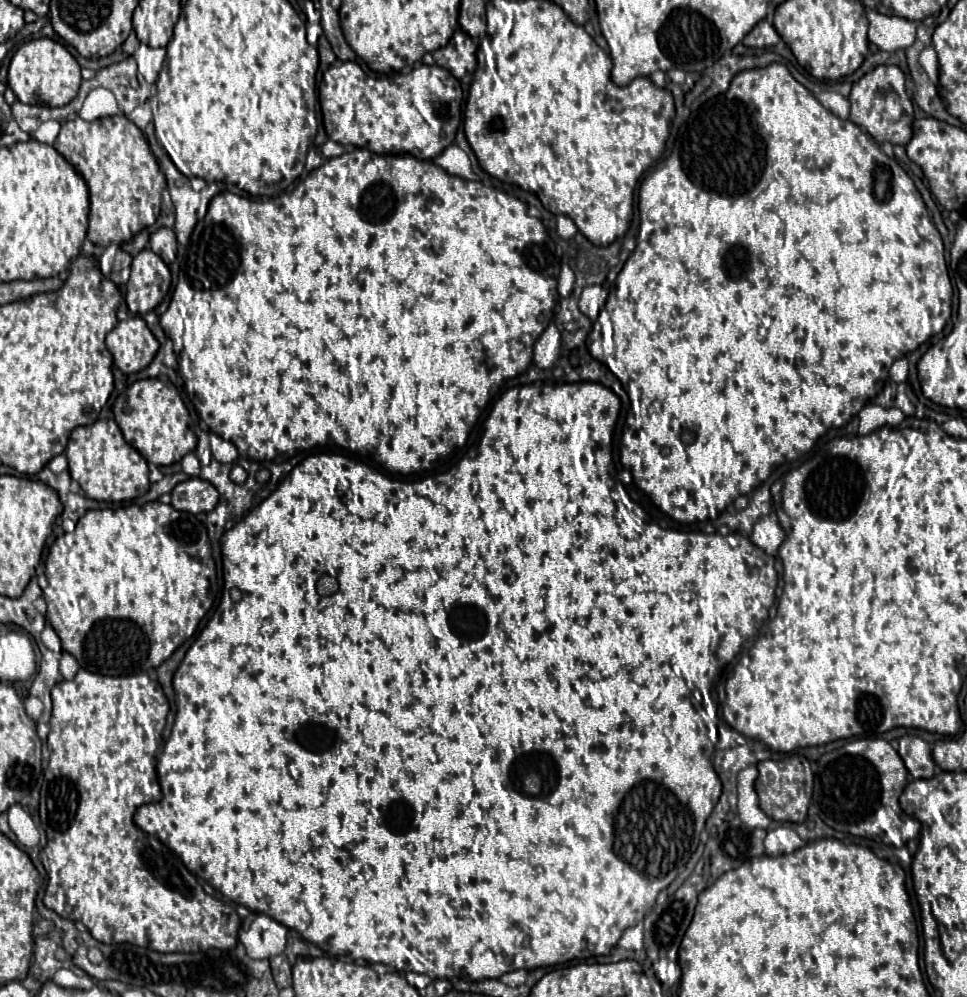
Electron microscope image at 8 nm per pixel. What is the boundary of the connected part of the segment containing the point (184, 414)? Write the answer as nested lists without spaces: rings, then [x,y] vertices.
[[[146,378],[134,382],[114,404],[114,420],[126,442],[134,446],[148,462],[170,466],[196,450],[196,434],[188,426],[188,410],[172,382]]]

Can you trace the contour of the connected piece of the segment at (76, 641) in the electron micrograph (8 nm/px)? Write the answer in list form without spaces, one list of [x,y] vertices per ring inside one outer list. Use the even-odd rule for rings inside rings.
[[[148,502],[144,506],[138,504],[130,504],[130,506],[120,506],[116,510],[88,510],[76,524],[76,530],[72,534],[64,534],[58,536],[56,542],[50,546],[48,556],[46,556],[46,580],[48,586],[43,589],[43,598],[48,604],[48,612],[46,612],[46,620],[48,624],[56,630],[60,642],[62,642],[62,650],[72,654],[78,664],[84,670],[90,670],[94,674],[98,674],[98,640],[100,640],[100,674],[104,676],[130,676],[130,674],[142,674],[148,672],[152,668],[158,668],[164,660],[168,660],[172,656],[172,652],[194,634],[194,630],[198,628],[200,620],[206,616],[206,612],[212,608],[212,598],[210,598],[210,582],[216,576],[215,562],[212,557],[210,542],[208,542],[208,534],[206,534],[206,526],[188,512],[178,512],[174,510],[170,504],[162,504],[162,502]]]

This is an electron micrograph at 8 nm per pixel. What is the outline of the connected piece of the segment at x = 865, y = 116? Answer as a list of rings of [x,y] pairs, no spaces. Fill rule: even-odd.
[[[876,66],[864,74],[850,92],[850,120],[870,132],[876,142],[906,144],[912,138],[914,106],[904,88],[904,72],[898,66]]]

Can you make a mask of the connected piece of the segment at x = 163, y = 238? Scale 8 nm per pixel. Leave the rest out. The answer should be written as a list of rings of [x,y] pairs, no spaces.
[[[158,228],[150,236],[150,248],[166,262],[170,264],[176,258],[176,234],[172,228]]]

